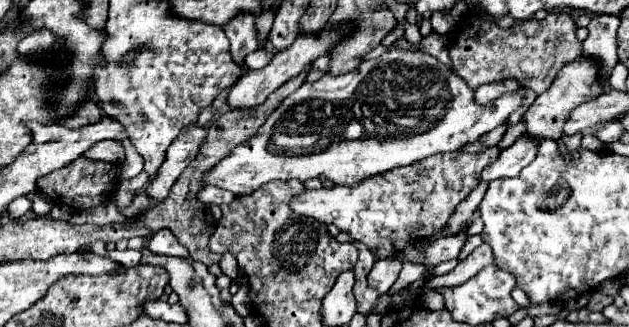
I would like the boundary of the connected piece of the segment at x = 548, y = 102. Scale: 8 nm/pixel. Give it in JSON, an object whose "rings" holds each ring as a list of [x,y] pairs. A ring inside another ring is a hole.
{"rings":[[[580,58],[578,62],[566,64],[562,68],[562,72],[558,72],[558,78],[552,82],[552,86],[534,100],[534,104],[528,106],[528,110],[522,116],[522,122],[526,124],[526,134],[530,138],[542,140],[542,138],[552,138],[552,140],[559,140],[562,136],[562,128],[570,116],[570,112],[574,108],[578,108],[584,102],[594,100],[596,96],[602,94],[602,86],[598,82],[598,68],[592,60]]]}

